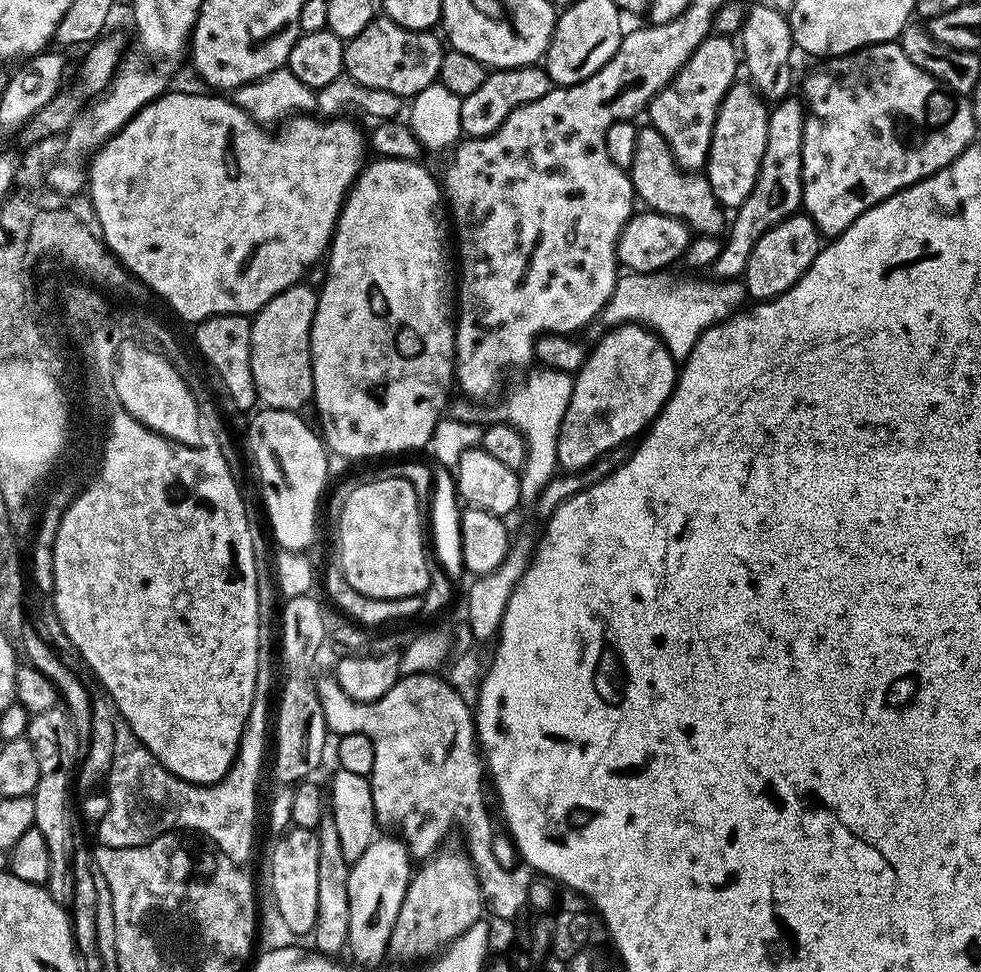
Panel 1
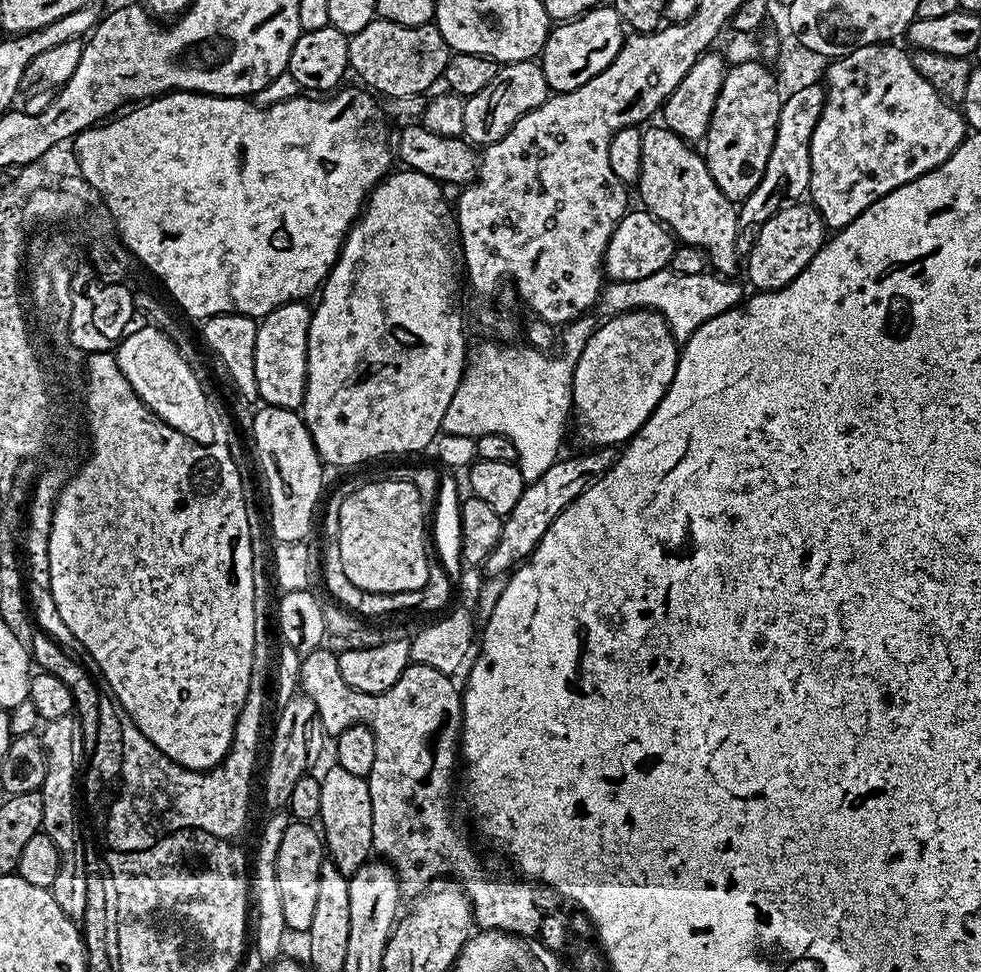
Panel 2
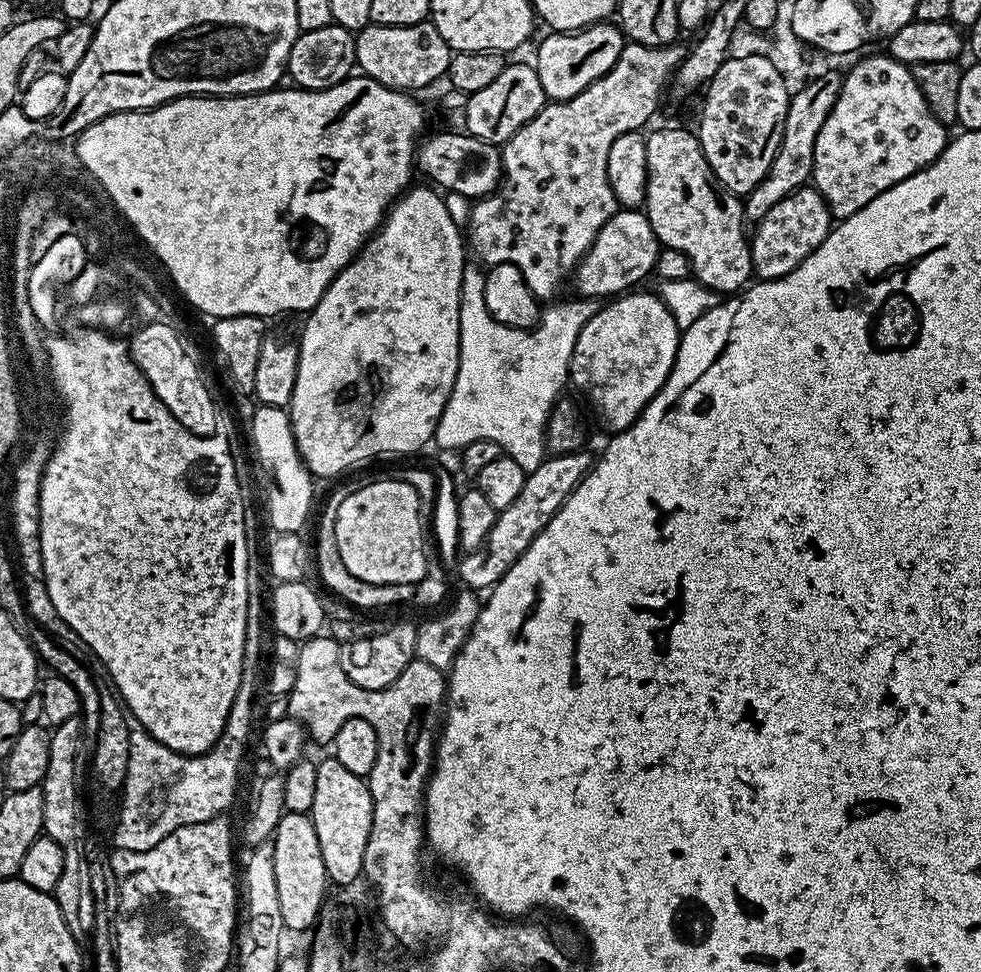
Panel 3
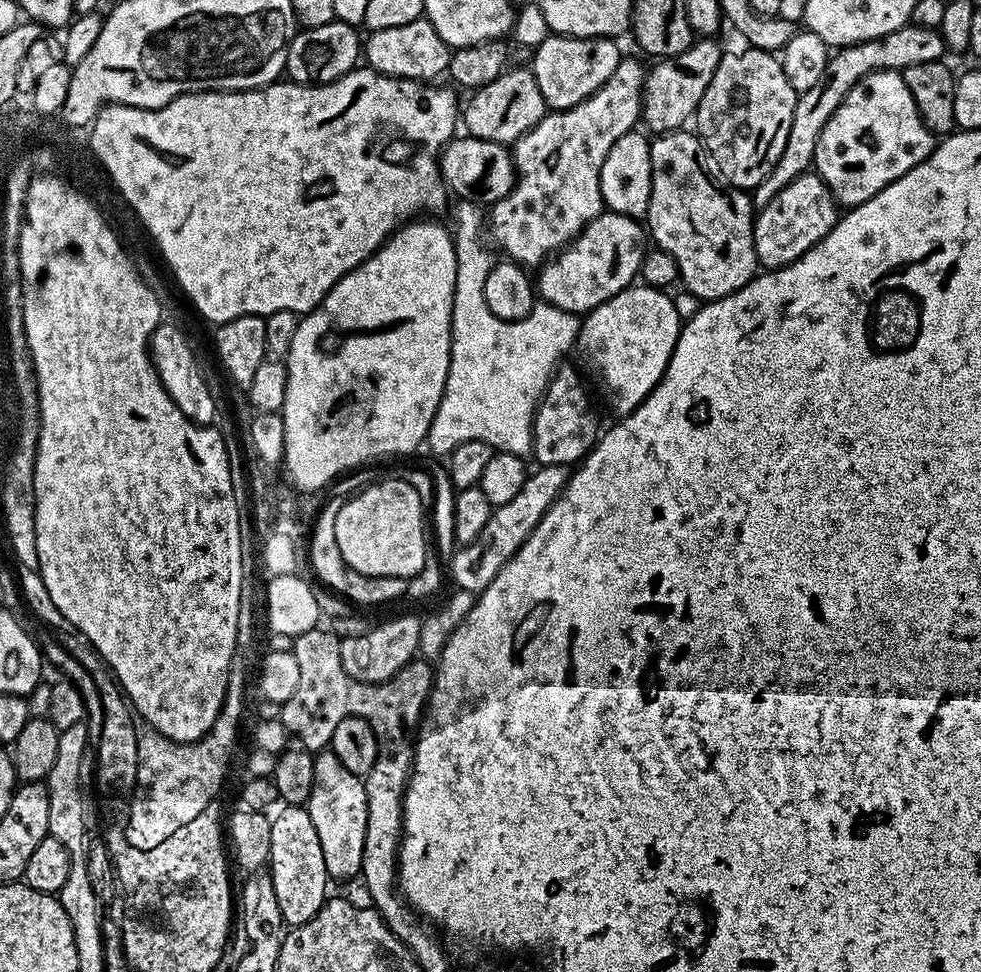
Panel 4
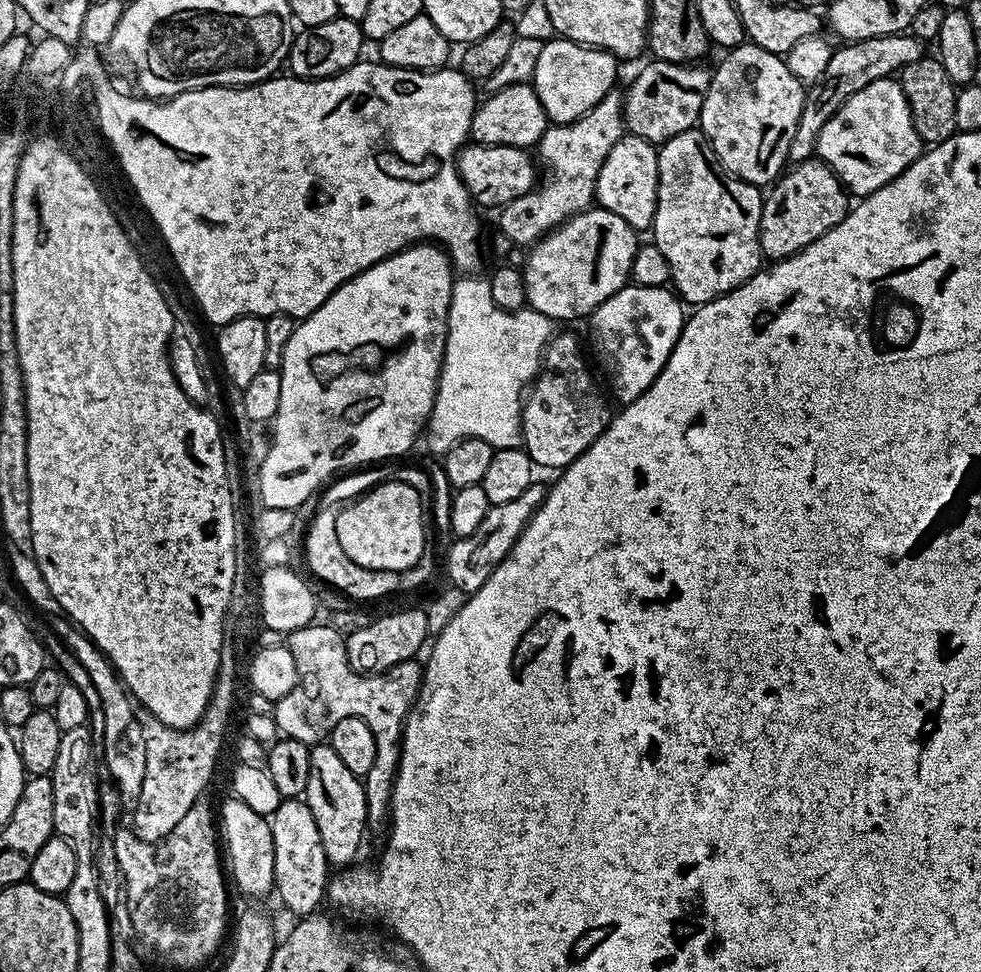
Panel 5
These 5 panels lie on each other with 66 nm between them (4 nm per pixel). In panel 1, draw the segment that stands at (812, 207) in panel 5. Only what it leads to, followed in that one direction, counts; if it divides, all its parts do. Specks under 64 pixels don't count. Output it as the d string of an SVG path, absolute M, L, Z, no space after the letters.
M799 212L778 222L778 225L771 227L750 250L750 262L746 262L742 277L747 295L753 301L763 302L790 290L790 286L794 286L798 278L802 278L804 271L812 265L821 247L820 232L807 213Z

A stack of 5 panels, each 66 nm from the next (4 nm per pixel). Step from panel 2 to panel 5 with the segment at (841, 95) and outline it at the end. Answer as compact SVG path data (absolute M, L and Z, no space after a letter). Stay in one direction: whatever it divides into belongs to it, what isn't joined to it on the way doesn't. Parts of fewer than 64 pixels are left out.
M889 78L862 86L829 118L818 134L815 155L828 164L853 197L863 198L905 172L921 151L922 141L914 130L906 94Z

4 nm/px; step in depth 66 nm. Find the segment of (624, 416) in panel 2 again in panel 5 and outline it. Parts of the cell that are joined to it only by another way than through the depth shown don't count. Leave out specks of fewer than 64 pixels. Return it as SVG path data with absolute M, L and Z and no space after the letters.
M629 283L593 310L592 348L621 405L637 400L658 378L684 329L686 308L675 291Z

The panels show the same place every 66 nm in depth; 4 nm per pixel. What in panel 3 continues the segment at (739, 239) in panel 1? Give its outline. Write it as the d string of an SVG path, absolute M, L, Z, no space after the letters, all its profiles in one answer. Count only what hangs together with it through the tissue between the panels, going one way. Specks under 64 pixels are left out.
M824 72L821 76L813 75L804 88L791 94L786 114L786 126L782 130L782 142L778 146L778 154L774 154L774 162L770 162L770 170L766 170L766 178L754 186L752 192L747 193L744 204L744 219L757 222L782 198L791 192L796 192L809 183L814 162L814 142L818 138L818 130L822 130L822 122L830 114L834 102L840 93L841 73Z

